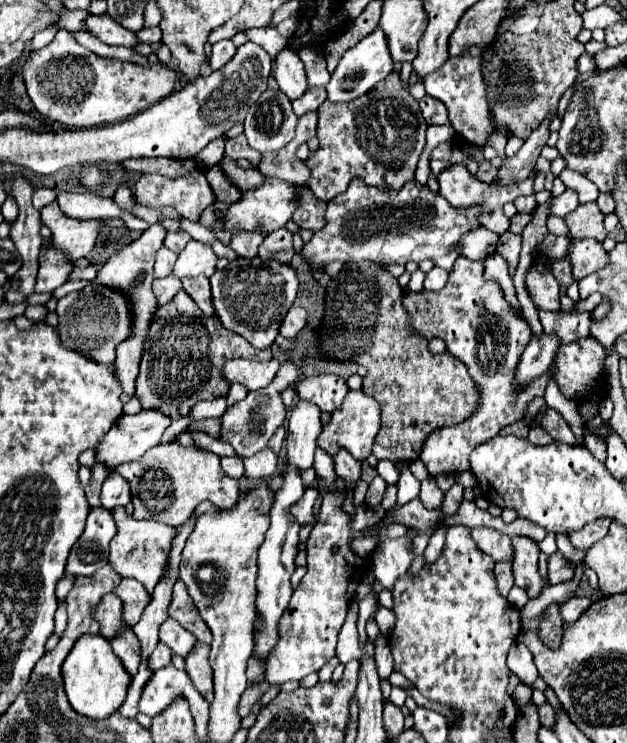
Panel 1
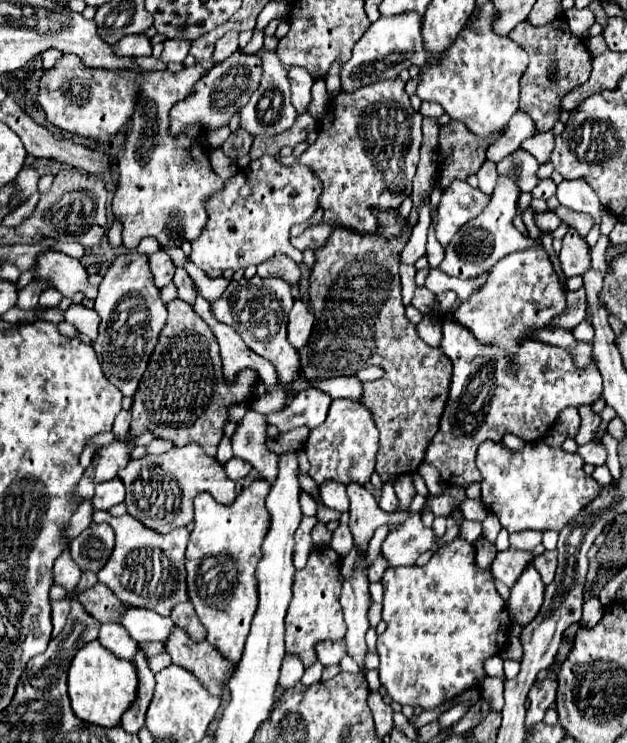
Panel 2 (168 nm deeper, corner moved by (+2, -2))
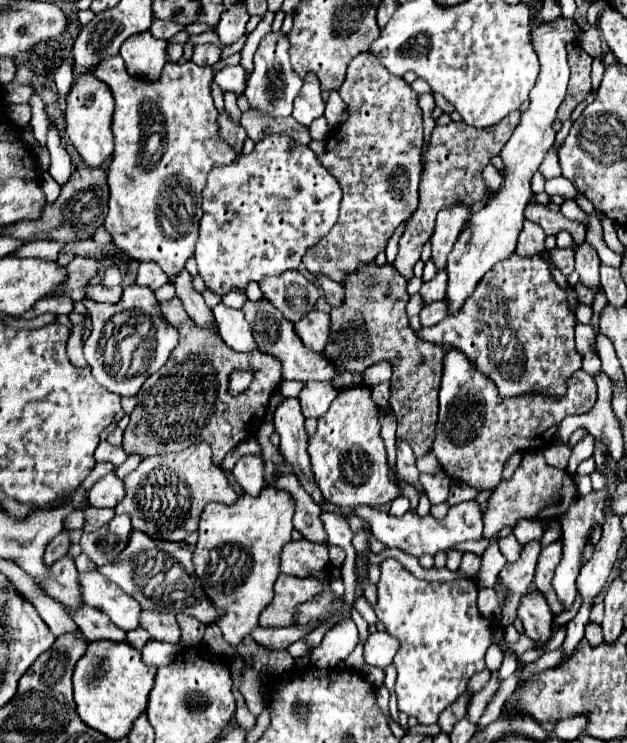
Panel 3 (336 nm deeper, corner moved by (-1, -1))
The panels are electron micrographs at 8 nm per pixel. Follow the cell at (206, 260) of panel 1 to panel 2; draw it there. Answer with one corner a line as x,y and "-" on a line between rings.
261,157
257,161
251,161
249,167
239,169
239,173
225,183
223,191
217,193
215,197
211,197
211,201
207,203
207,211
209,211
209,221
207,227
203,229
203,233
199,235
199,239
193,241
193,251
191,251
191,261
203,269
245,269
249,265
259,265
263,261
267,261
273,253
281,251
285,255
289,255
293,261
301,263
303,253
295,247
291,247
289,243
289,229
293,223
303,223
305,219
309,219
315,209
319,207
319,195
321,195
321,181
313,175
313,171
305,165
281,165
275,157

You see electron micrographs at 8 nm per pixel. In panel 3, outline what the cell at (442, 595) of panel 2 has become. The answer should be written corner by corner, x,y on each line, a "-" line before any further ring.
386,558
382,564
380,564
380,580
378,580
378,600
376,600
376,606
374,606
374,612
378,616
378,620
386,626
386,632
396,636
400,640
400,650
396,652
394,656
394,666
398,670
398,678
396,678
396,694
398,694
398,710
408,714
408,716
414,716
420,724
434,724
440,716
440,712
444,708
448,708
468,686
468,680
476,674
476,672
482,672
484,670
484,654
486,650
490,648
492,644
492,628
490,628
490,620
482,618
480,612
478,612
478,606
476,606
476,596
478,596
478,590
476,590
476,582
470,580
470,578
460,578
460,580
452,580
452,582
426,582
426,580
418,580
414,578
398,560
394,558

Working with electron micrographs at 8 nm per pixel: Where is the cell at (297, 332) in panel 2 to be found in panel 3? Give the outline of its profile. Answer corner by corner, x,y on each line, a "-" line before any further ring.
312,310
300,322
294,324
296,334
314,352
322,352
330,338
330,316
322,310

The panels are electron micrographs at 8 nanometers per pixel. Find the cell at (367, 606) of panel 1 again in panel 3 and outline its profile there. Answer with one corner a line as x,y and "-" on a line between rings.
398,496
398,498
390,504
390,514
392,514
392,516
402,516
408,508
410,508
408,498
406,498
406,496

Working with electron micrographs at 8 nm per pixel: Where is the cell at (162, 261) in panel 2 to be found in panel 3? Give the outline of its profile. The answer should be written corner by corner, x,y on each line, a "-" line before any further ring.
142,262
140,264
138,278
136,278
138,286
148,286
150,290
156,292
166,282
168,282
168,276
162,272
162,268
156,262

